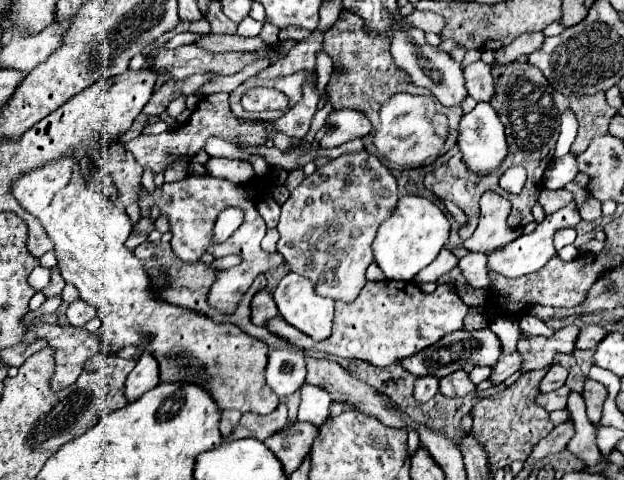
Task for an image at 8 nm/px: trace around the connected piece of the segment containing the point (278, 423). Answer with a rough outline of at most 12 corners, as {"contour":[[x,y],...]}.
{"contour":[[282,402],[270,416],[242,414],[228,440],[266,440],[288,424]]}

